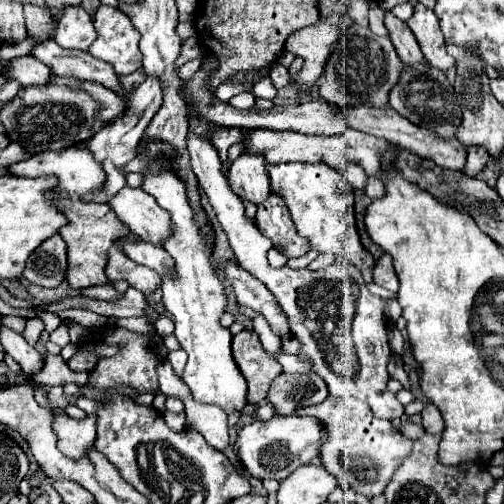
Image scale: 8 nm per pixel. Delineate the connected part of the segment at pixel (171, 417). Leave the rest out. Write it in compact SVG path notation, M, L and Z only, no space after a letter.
M163 412L163 418L167 422L167 426L175 432L181 432L185 428L185 414L173 414L173 412Z

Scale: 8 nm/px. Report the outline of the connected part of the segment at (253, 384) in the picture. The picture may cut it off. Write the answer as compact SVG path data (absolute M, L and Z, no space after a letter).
M243 330L235 334L231 350L239 372L247 380L247 400L259 404L265 398L271 380L283 372L281 364L267 354L257 332L253 330Z

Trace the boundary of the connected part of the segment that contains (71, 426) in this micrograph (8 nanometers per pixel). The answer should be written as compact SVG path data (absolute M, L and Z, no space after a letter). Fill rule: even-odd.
M83 398L83 412L87 412L87 418L73 420L69 416L55 414L55 434L59 438L59 448L69 456L79 460L87 454L87 450L95 444L95 408L97 402L91 398Z

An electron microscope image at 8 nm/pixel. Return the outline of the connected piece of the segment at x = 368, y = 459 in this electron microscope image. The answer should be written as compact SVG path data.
M329 396L325 402L301 408L297 414L317 418L327 432L327 440L319 452L323 468L331 472L343 488L351 488L367 498L377 498L383 494L393 472L413 448L413 442L393 428L389 420L375 418L367 402L357 398L343 400Z

